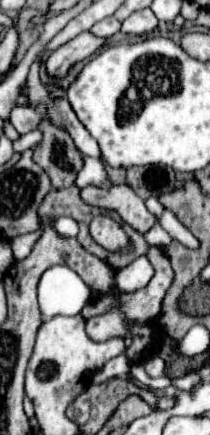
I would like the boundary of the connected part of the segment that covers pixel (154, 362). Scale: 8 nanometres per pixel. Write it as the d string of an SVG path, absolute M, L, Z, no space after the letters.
M151 357L151 359L147 361L145 369L147 369L147 375L149 375L149 377L161 377L161 375L165 373L165 363L163 363L161 357Z

